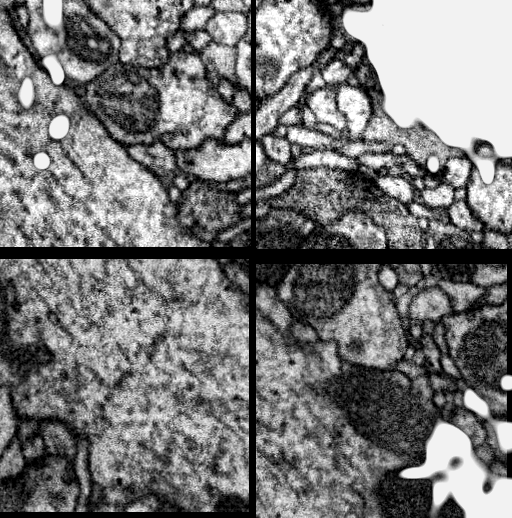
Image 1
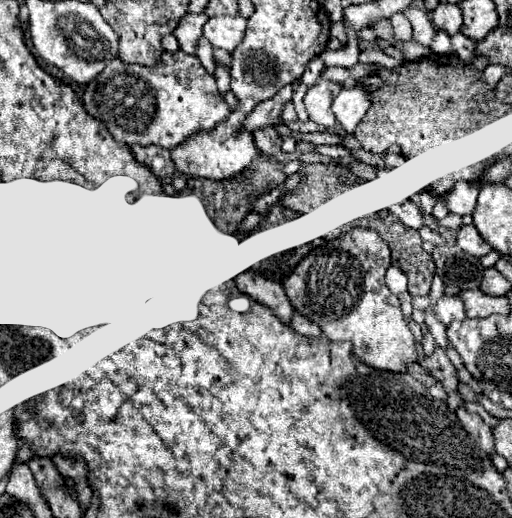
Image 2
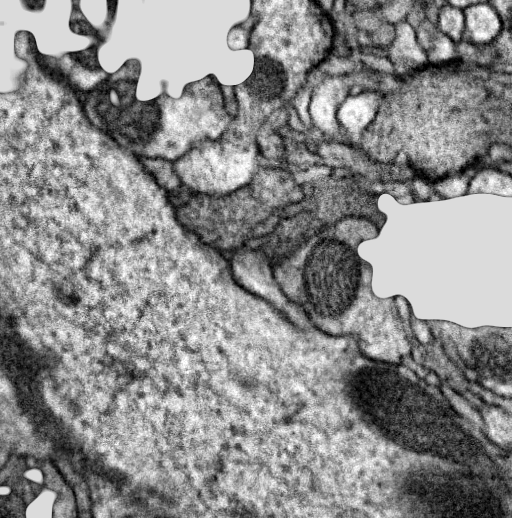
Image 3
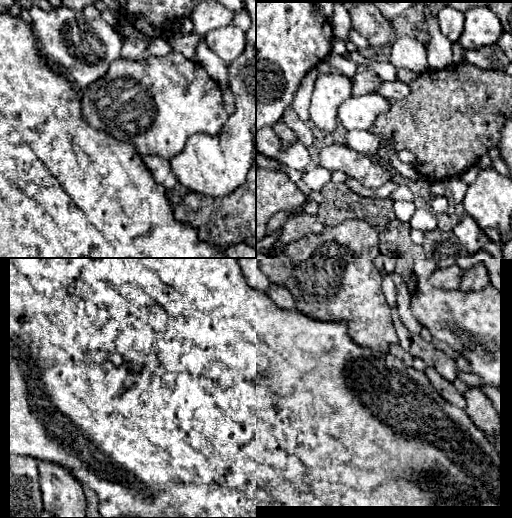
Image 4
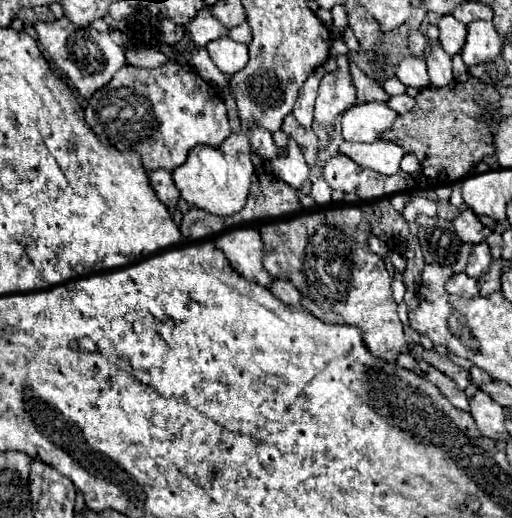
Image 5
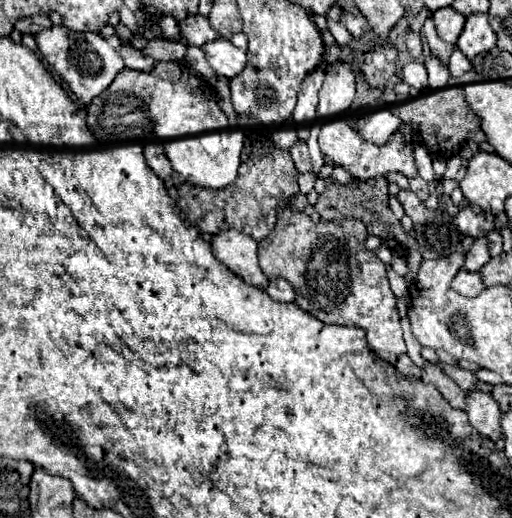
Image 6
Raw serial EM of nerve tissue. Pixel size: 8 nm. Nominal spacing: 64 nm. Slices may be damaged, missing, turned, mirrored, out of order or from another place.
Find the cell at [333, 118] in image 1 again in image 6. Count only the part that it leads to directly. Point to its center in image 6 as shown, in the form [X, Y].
[339, 93]

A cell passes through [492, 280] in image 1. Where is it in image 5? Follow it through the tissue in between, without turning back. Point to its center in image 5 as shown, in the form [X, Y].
[481, 258]

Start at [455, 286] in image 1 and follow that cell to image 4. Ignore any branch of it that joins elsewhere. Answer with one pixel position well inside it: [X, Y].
[474, 280]

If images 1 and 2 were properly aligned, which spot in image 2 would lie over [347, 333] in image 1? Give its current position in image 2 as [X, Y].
[356, 334]

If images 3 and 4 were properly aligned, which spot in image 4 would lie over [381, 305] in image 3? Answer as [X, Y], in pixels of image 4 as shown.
[369, 292]

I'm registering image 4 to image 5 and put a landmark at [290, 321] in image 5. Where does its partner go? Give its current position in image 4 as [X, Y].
[280, 318]

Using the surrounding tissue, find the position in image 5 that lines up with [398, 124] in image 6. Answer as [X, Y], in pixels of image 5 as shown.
[403, 151]

